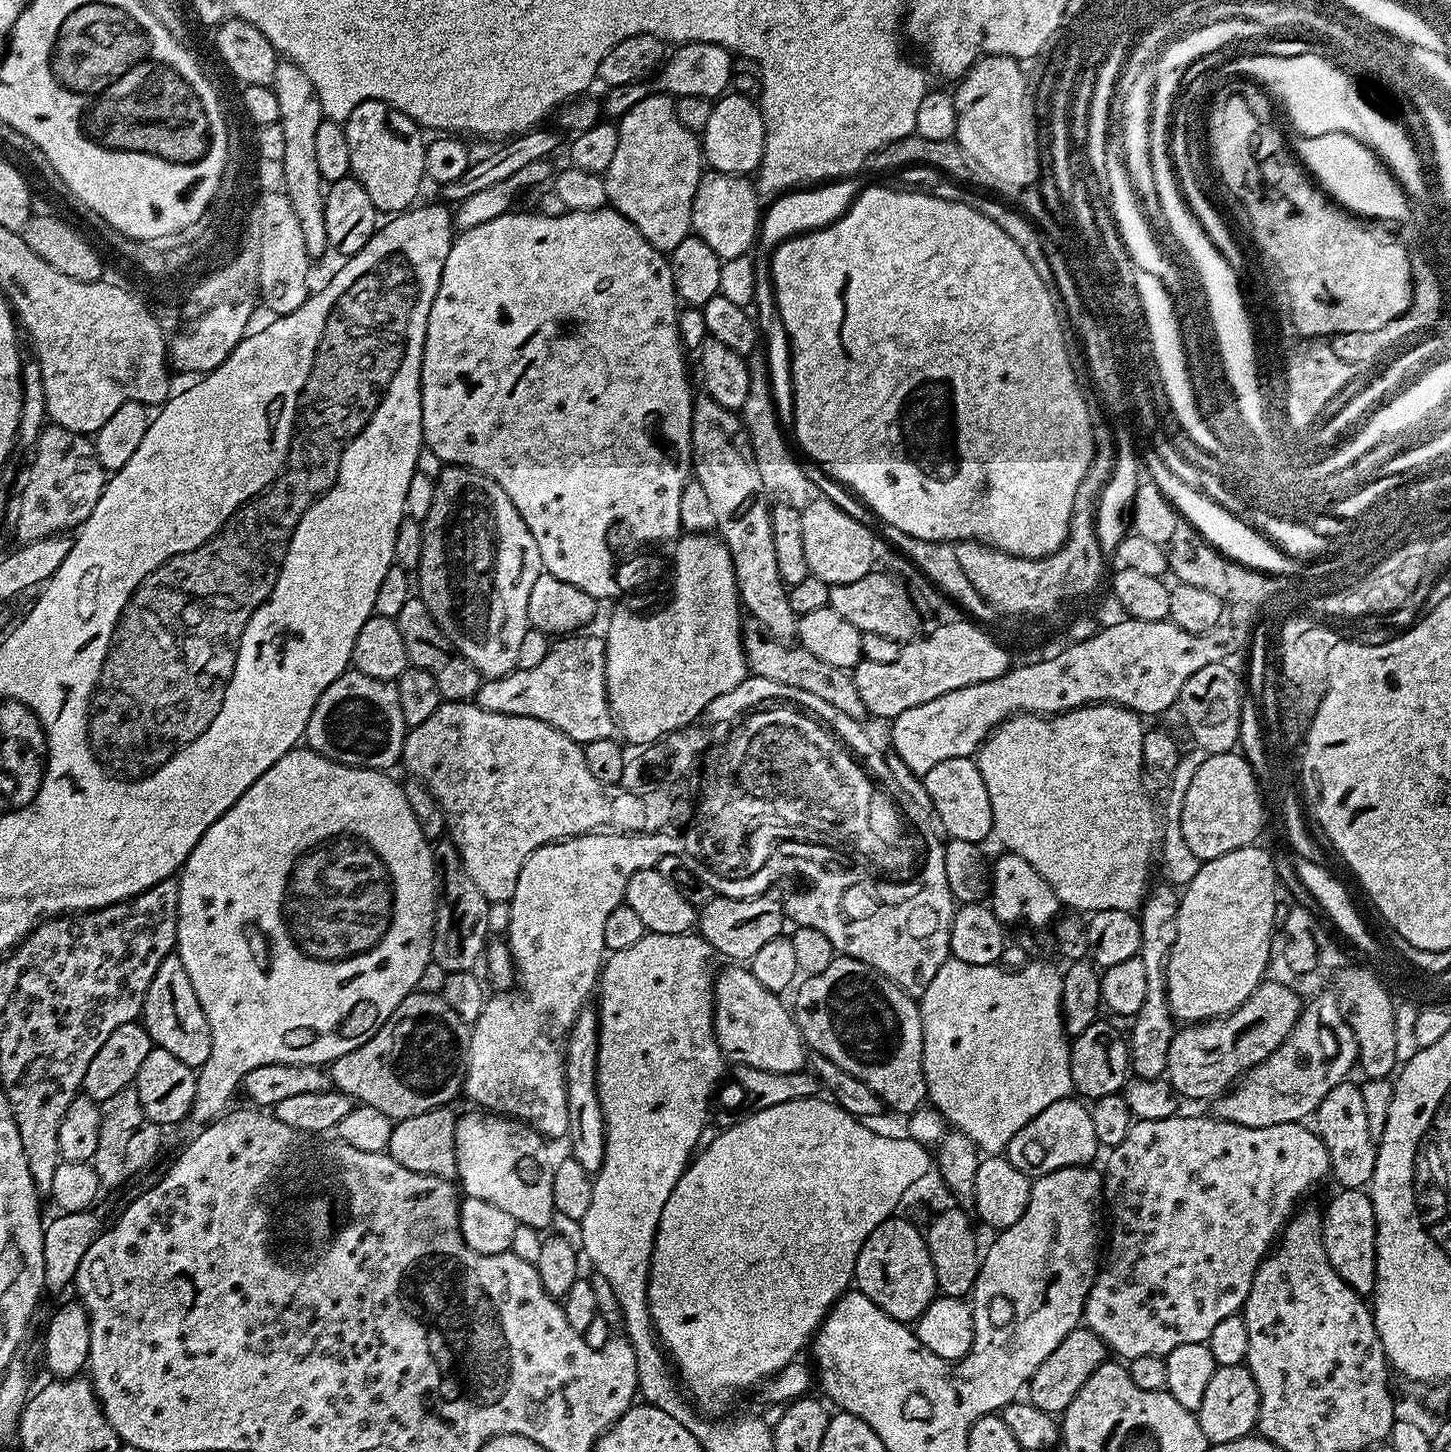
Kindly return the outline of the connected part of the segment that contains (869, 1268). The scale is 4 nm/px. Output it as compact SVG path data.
M893 1214L883 1220L874 1234L862 1242L862 1250L858 1250L854 1288L866 1294L866 1298L890 1314L890 1318L914 1322L924 1313L926 1306L936 1299L938 1289L934 1262L930 1262L930 1250L924 1241L924 1232L900 1216L904 1217Z

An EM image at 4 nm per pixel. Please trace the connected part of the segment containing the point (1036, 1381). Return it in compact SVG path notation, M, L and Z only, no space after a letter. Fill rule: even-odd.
M1083 1326L1076 1327L1070 1334L1066 1334L1066 1338L1062 1338L1062 1342L1058 1342L1054 1354L1050 1354L1050 1358L1046 1358L1046 1362L1034 1370L1026 1389L1027 1399L1043 1412L1064 1413L1070 1402L1074 1402L1078 1390L1082 1390L1086 1378L1090 1378L1090 1374L1094 1374L1094 1370L1105 1363L1104 1352L1106 1353L1106 1345L1098 1338L1098 1334Z

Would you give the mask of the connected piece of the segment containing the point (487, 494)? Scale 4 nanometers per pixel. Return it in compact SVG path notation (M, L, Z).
M444 466L436 480L434 502L430 514L422 521L422 558L418 575L418 595L426 602L426 610L450 638L450 642L478 669L481 677L497 680L517 669L518 650L522 638L528 633L528 607L530 590L538 582L544 563L538 554L538 542L530 534L522 514L506 498L506 490L489 476L473 468Z

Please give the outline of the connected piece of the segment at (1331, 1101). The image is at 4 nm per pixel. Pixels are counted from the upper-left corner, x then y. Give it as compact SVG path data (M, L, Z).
M1340 1083L1326 1094L1314 1113L1314 1131L1328 1151L1331 1179L1336 1179L1341 1189L1364 1190L1372 1182L1377 1141L1370 1138L1370 1125L1366 1122L1366 1109L1362 1103L1360 1084L1350 1083Z

